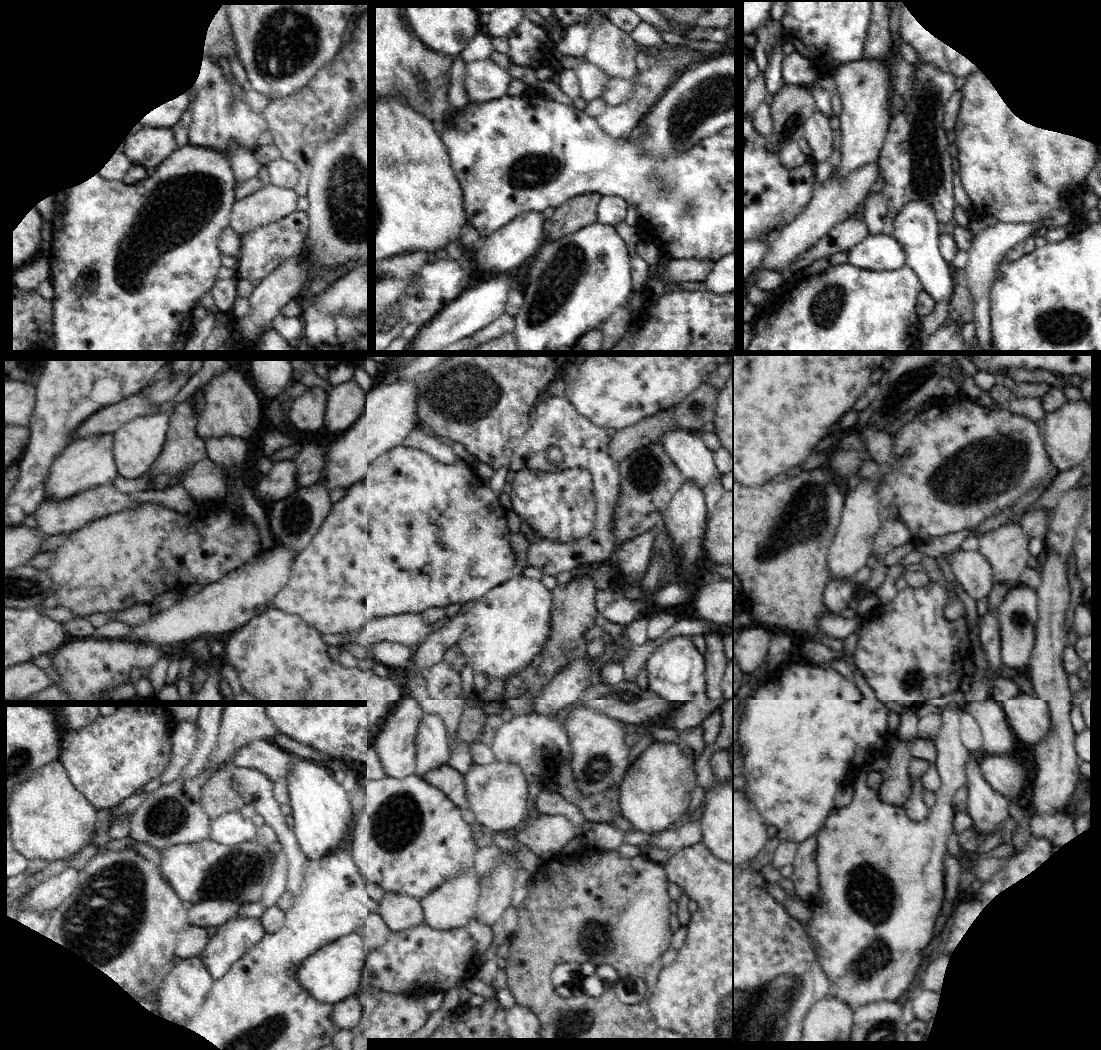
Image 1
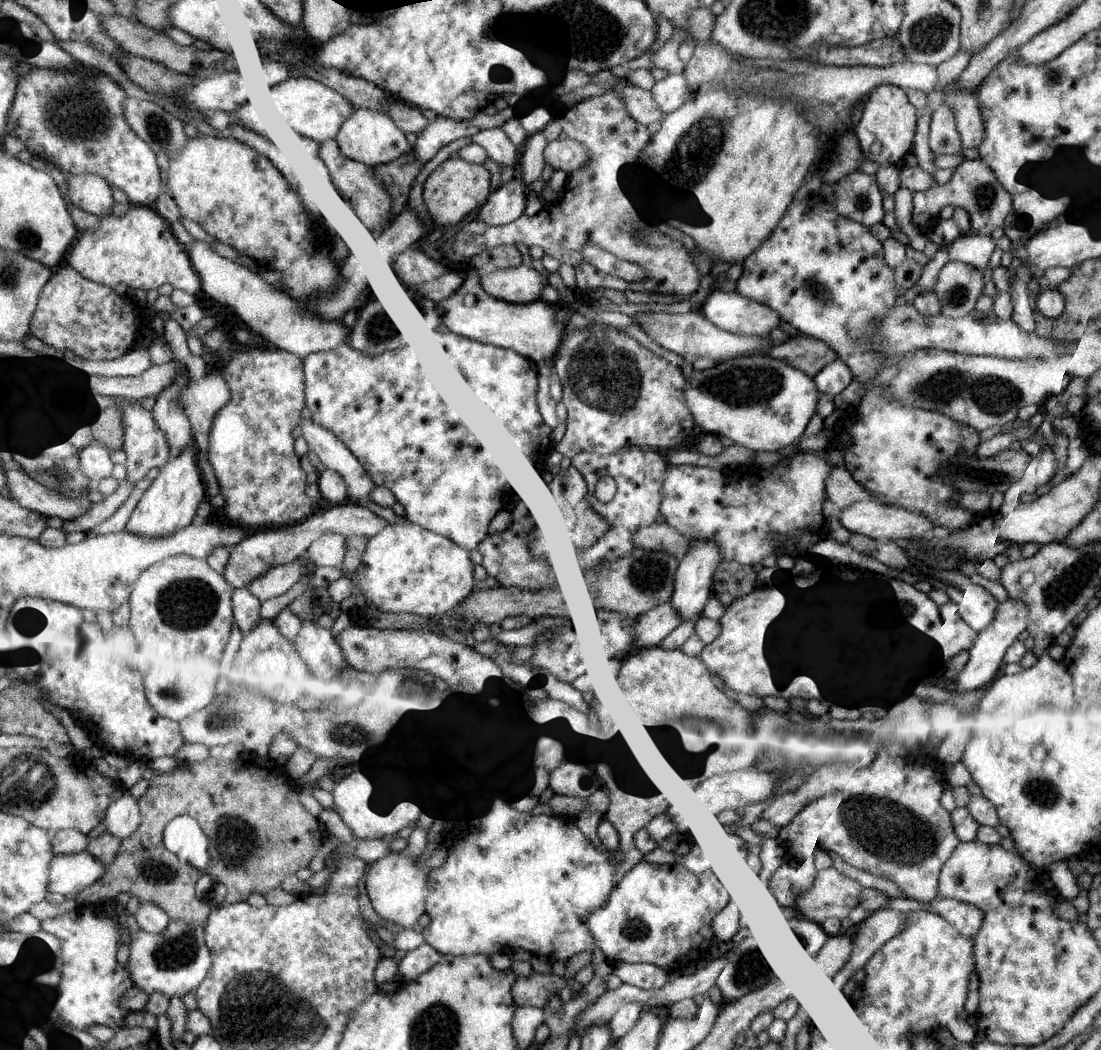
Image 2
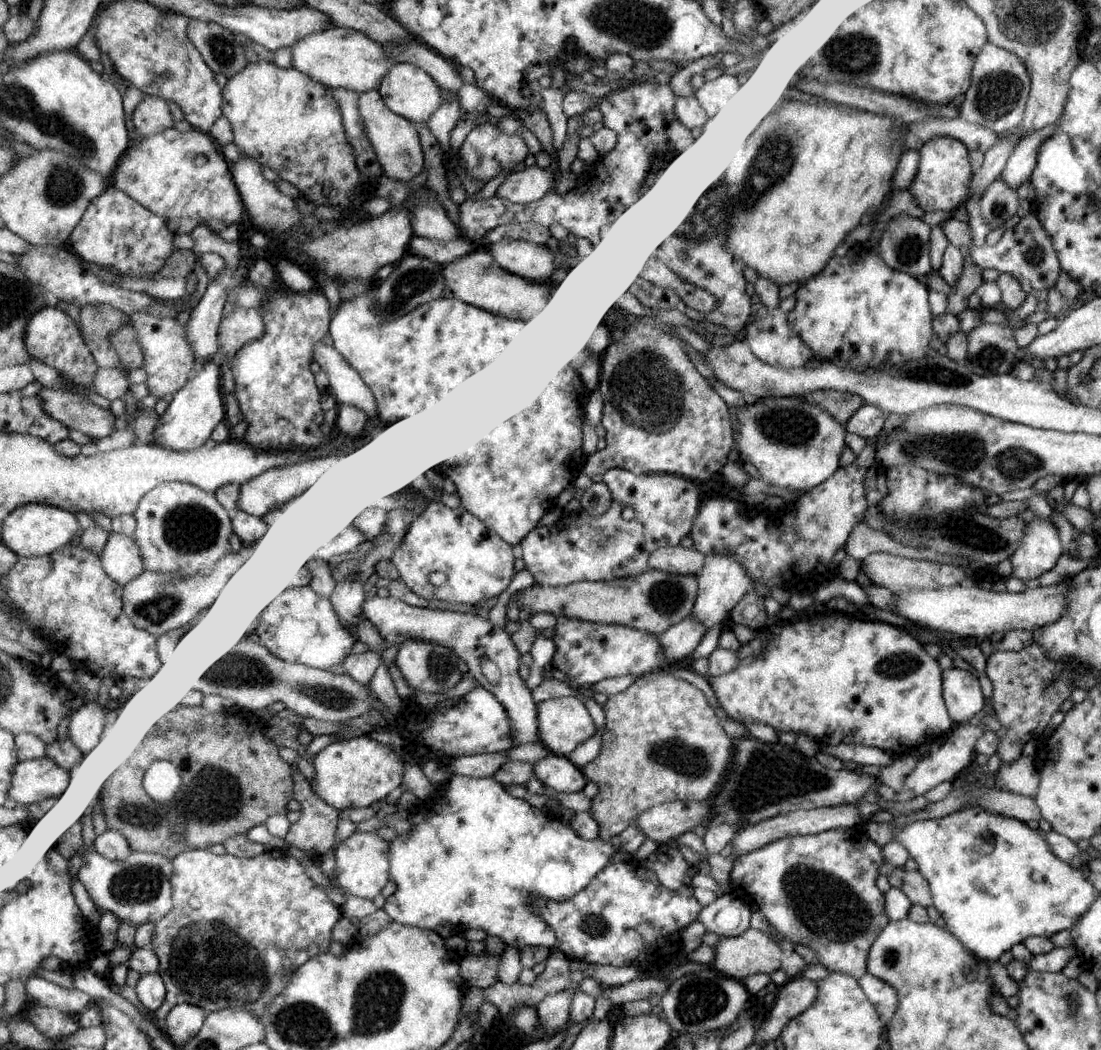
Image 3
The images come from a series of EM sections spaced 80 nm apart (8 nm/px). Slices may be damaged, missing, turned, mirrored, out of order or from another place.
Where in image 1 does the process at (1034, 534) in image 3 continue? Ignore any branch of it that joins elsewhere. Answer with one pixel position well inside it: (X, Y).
(817, 133)

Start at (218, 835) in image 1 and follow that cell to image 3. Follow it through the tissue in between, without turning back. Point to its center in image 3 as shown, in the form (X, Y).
(112, 383)

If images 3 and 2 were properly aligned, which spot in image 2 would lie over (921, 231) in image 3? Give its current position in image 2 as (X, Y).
(867, 180)

